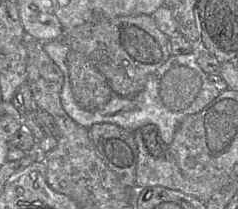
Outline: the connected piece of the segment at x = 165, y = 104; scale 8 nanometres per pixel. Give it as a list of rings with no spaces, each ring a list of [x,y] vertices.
[[[62,39],[44,43],[46,53],[63,73],[64,82],[60,96],[62,107],[78,125],[90,129],[94,124],[109,123],[118,125],[132,134],[143,126],[155,125],[164,145],[172,143],[178,126],[187,116],[200,112],[220,94],[208,80],[208,74],[197,63],[198,48],[200,47],[196,44],[196,50],[188,54],[170,55],[169,59],[149,77],[144,89],[135,97],[123,98],[113,92],[106,105],[88,111],[77,104],[72,92],[67,65],[70,47]]]

